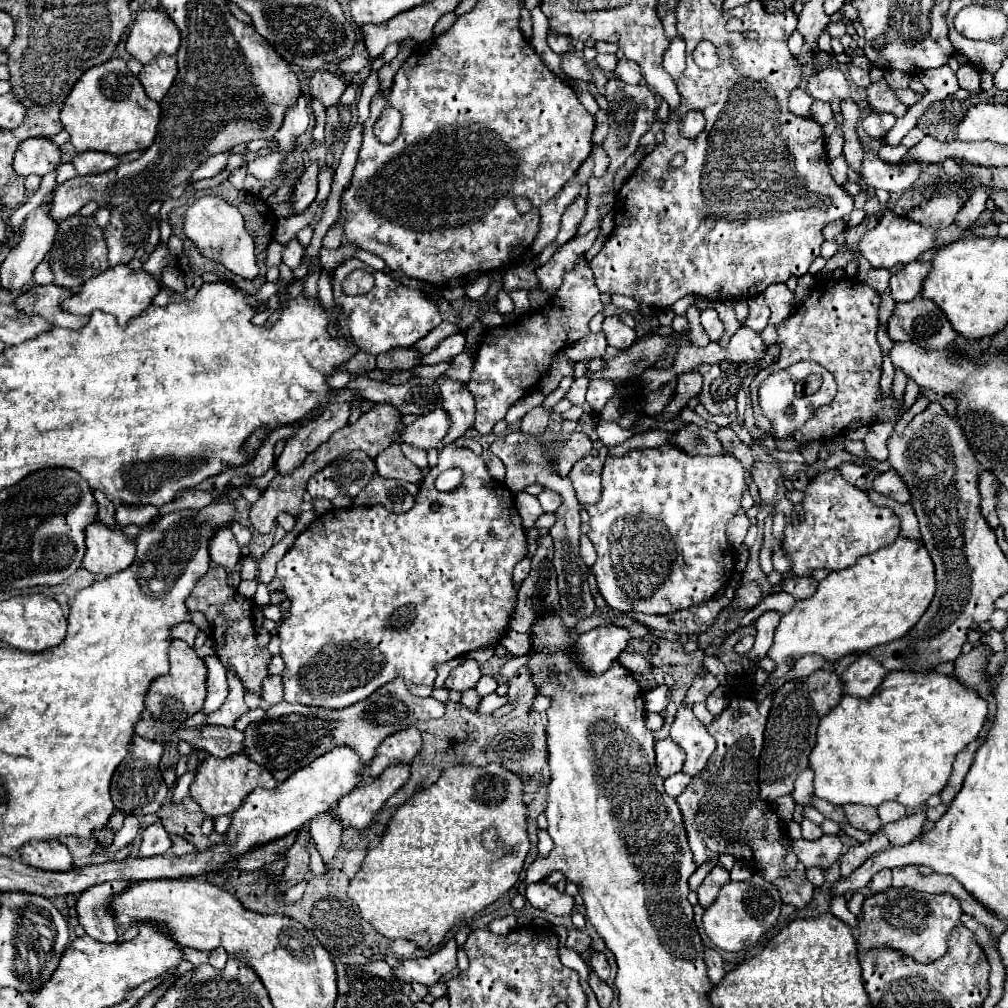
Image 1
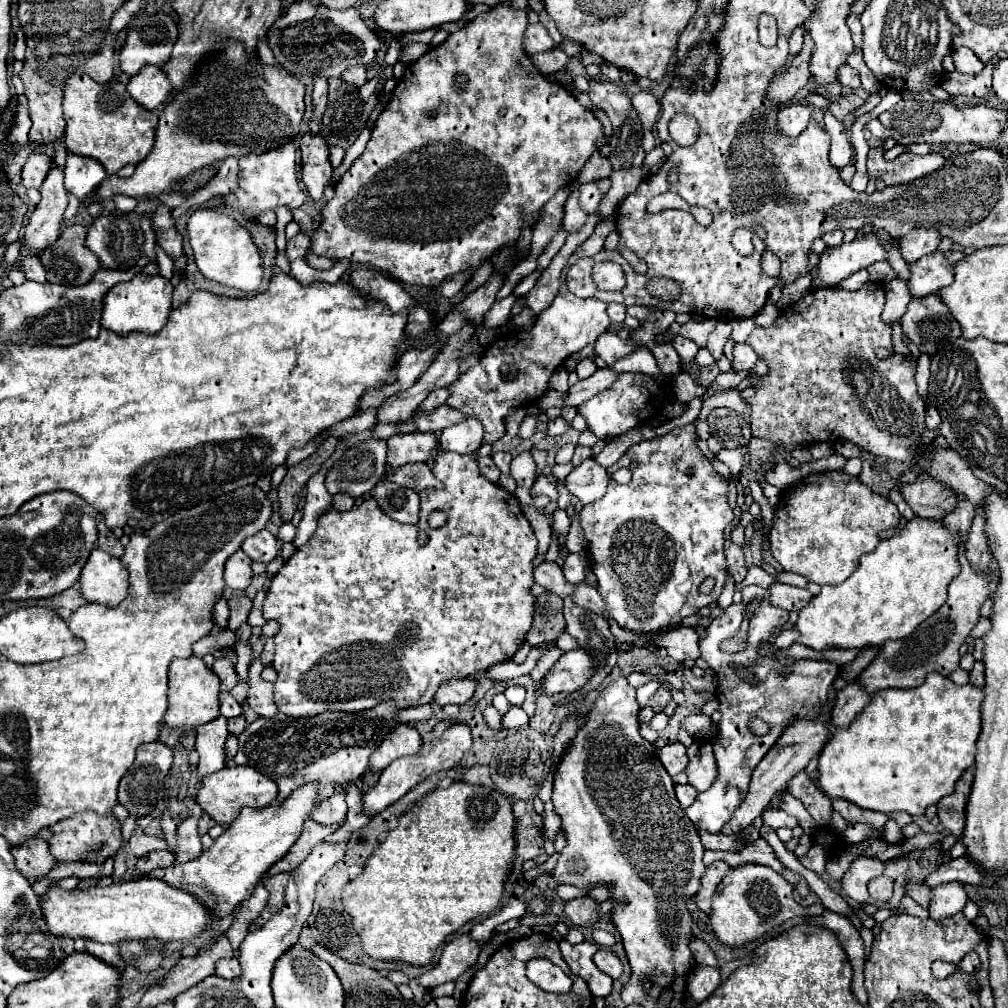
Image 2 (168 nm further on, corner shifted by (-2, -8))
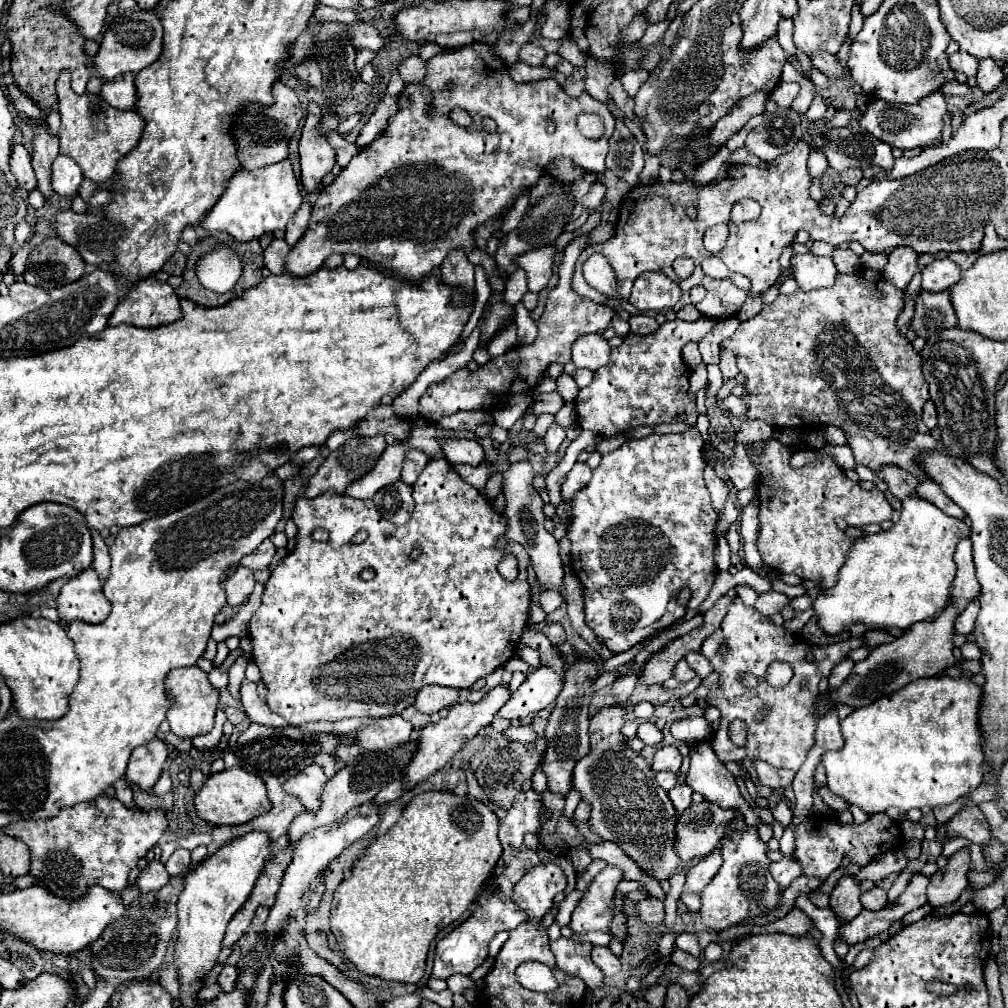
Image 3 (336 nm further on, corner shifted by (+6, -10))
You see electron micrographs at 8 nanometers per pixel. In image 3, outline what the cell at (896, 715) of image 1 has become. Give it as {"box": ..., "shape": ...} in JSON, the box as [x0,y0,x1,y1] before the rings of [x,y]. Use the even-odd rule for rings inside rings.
{"box":[822,676,984,814],"shape":[[[934,676],[914,680],[894,694],[854,710],[846,720],[842,720],[844,748],[838,752],[826,752],[822,756],[828,788],[848,804],[854,804],[868,814],[884,812],[890,806],[910,810],[924,806],[936,808],[956,802],[982,784],[984,742],[978,722],[980,698],[982,686],[968,678]]]}

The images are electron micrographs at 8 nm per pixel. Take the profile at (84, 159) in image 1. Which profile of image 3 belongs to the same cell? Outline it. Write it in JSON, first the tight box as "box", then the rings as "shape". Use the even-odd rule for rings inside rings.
{"box":[52,156,84,196],"shape":[[[56,156],[52,162],[52,188],[60,196],[74,196],[78,194],[78,186],[84,180],[78,164],[68,156]]]}

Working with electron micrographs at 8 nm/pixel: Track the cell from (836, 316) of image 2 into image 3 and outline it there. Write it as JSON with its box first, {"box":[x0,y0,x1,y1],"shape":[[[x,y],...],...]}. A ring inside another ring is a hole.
{"box":[720,268,936,480],"shape":[[[858,268],[852,274],[836,274],[836,282],[832,288],[820,288],[820,290],[812,290],[812,292],[804,292],[798,288],[796,292],[792,292],[788,296],[780,294],[772,304],[766,304],[758,316],[746,320],[746,322],[740,322],[738,330],[720,344],[722,348],[732,350],[736,354],[738,368],[746,376],[746,388],[750,392],[750,396],[742,398],[748,404],[746,416],[760,418],[772,426],[794,426],[796,428],[796,426],[830,426],[830,424],[834,424],[846,432],[848,444],[850,444],[858,464],[864,464],[874,472],[882,464],[896,464],[896,466],[908,470],[910,474],[914,474],[918,480],[924,480],[926,474],[922,472],[922,468],[918,464],[918,456],[922,452],[934,450],[936,440],[932,438],[930,428],[926,428],[926,424],[922,422],[922,406],[930,398],[928,382],[922,376],[922,358],[912,348],[912,344],[906,340],[906,336],[902,336],[900,330],[896,328],[896,320],[902,310],[904,310],[904,292],[898,290],[896,286],[888,284],[888,280],[884,280],[884,276],[880,272],[872,272],[870,268]]]}

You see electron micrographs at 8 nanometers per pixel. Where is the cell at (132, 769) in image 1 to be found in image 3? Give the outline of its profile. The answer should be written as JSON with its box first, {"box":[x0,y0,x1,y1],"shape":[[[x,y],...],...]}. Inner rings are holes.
{"box":[126,738,168,790],"shape":[[[158,738],[150,740],[144,746],[134,748],[126,770],[126,780],[138,784],[142,790],[150,790],[156,784],[160,772],[164,770],[166,758],[168,758],[168,748]]]}

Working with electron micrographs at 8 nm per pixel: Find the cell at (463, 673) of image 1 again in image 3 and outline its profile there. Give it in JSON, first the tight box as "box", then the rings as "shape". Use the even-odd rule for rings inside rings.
{"box":[414,686,458,714],"shape":[[[428,686],[422,688],[416,696],[414,708],[424,712],[424,714],[434,714],[442,708],[450,708],[452,704],[458,702],[458,690],[456,688],[448,688],[448,686]]]}

